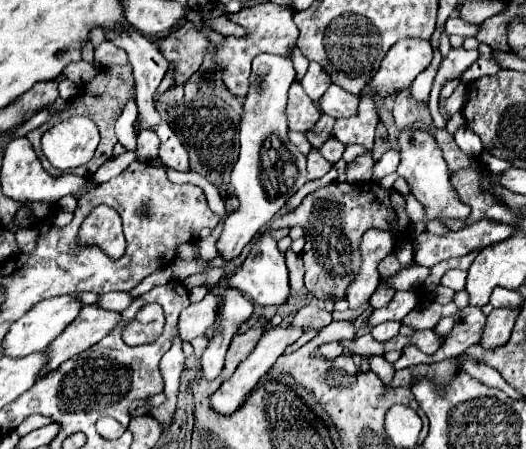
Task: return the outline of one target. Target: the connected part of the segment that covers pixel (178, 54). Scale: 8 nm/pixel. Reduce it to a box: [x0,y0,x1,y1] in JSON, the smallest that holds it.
[159,23,211,87]

